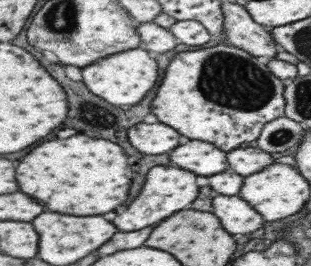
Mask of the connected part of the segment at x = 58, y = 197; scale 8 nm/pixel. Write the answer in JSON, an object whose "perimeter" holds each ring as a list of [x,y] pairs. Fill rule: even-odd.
{"perimeter":[[[74,135],[70,139],[54,139],[36,147],[18,165],[20,189],[44,207],[68,215],[106,215],[124,205],[130,197],[134,171],[126,151],[112,141]]]}

